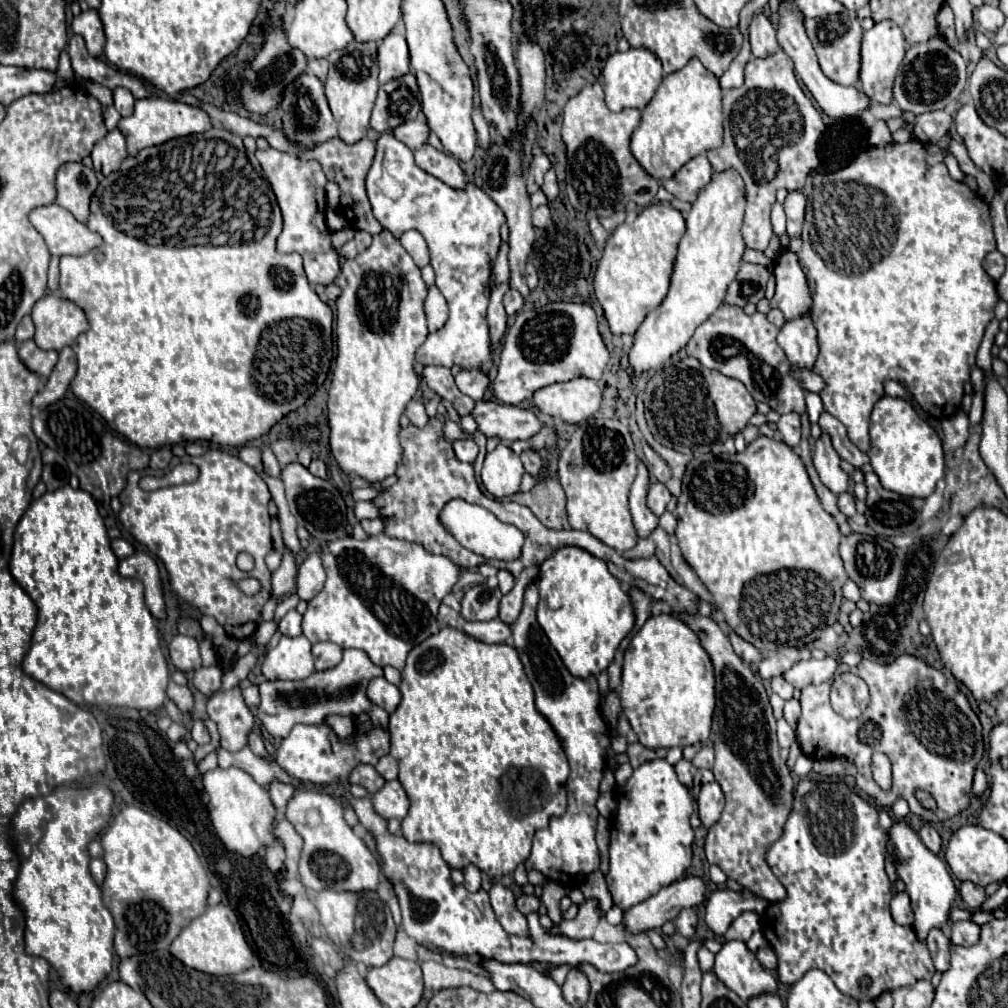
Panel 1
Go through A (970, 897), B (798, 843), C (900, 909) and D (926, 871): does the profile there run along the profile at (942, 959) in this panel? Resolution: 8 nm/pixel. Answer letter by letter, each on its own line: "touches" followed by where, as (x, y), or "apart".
A: apart
B: touches (930, 955)
C: apart
D: touches (933, 928)

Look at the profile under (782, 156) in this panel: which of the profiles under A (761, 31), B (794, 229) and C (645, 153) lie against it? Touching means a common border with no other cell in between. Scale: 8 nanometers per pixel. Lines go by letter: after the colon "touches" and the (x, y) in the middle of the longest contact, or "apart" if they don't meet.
A: touches (767, 56)
B: touches (796, 190)
C: touches (722, 125)

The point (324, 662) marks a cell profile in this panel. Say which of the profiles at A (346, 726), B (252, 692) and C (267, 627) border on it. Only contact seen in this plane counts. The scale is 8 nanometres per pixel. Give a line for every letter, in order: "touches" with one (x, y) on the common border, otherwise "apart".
A: apart
B: apart
C: apart

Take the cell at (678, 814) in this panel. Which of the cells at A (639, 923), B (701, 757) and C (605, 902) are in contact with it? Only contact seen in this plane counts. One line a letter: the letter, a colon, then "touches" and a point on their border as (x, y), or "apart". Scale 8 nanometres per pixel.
A: touches (657, 893)
B: apart
C: touches (608, 890)

